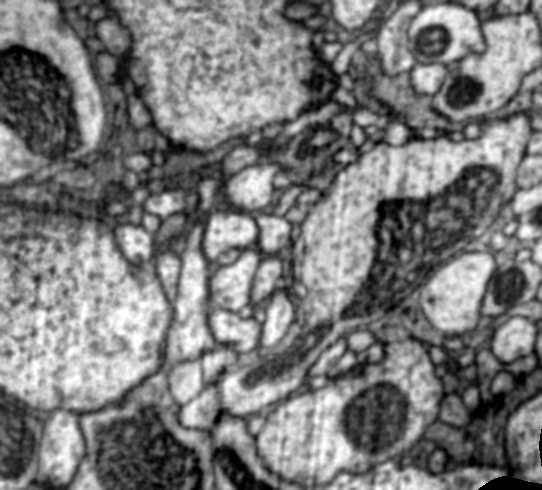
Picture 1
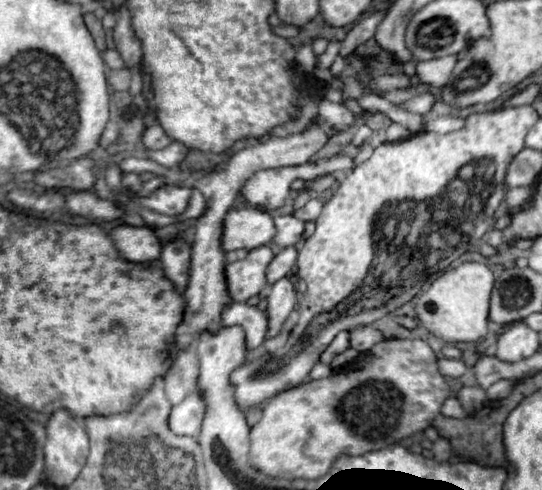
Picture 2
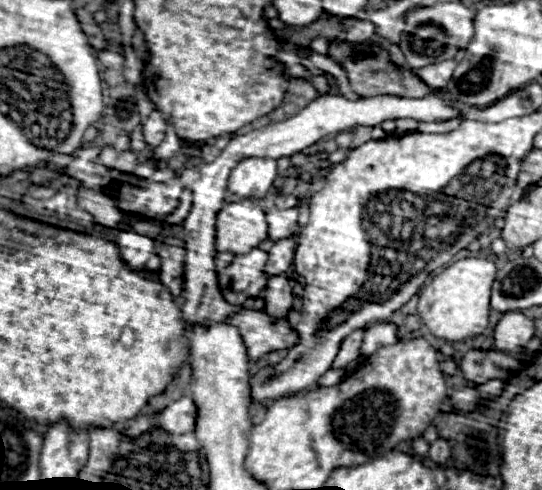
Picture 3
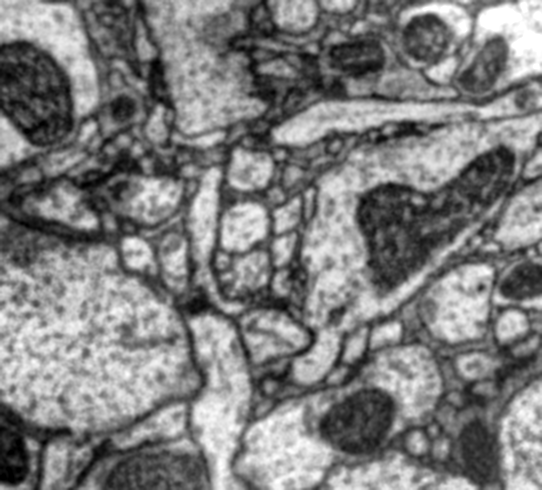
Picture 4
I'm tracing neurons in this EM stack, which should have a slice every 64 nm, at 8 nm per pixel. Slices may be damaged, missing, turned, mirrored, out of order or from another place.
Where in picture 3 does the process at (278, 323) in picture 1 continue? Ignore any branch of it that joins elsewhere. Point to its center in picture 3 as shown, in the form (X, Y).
(279, 294)

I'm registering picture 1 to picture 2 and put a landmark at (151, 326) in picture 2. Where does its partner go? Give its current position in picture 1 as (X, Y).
(150, 333)

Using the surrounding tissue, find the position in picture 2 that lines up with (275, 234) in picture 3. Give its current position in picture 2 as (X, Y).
(286, 236)

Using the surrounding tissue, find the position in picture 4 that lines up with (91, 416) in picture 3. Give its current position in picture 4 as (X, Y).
(91, 416)

